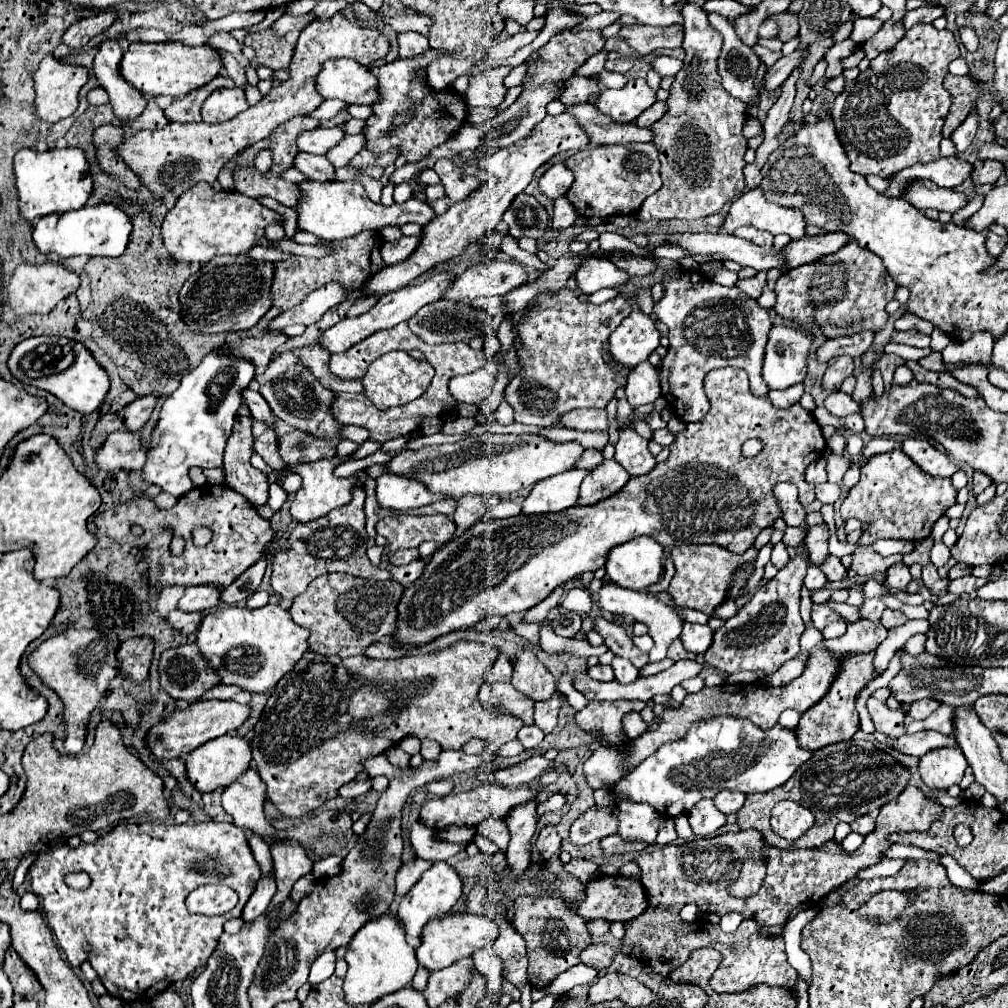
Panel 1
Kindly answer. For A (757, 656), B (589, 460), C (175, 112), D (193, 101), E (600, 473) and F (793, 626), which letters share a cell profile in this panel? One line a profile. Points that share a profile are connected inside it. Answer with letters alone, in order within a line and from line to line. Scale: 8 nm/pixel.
A F
B
C D
E

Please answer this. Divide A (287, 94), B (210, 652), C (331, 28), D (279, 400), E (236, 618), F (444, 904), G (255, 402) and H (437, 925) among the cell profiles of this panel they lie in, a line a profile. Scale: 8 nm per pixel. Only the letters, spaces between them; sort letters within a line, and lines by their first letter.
A C
B E
D
F
G
H

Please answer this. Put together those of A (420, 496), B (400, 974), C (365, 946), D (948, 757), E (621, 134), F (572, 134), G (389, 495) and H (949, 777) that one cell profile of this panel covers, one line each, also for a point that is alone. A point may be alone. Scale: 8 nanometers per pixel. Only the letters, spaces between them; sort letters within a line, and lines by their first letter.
A G
B C
D H
E
F

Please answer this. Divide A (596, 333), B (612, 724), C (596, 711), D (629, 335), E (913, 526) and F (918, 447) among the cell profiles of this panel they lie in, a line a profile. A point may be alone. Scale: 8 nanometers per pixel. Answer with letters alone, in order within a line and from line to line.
A
B C
D
E
F

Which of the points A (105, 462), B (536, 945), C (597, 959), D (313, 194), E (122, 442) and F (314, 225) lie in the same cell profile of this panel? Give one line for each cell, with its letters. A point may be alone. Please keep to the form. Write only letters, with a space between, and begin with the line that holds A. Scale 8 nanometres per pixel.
A E
B
C
D F

